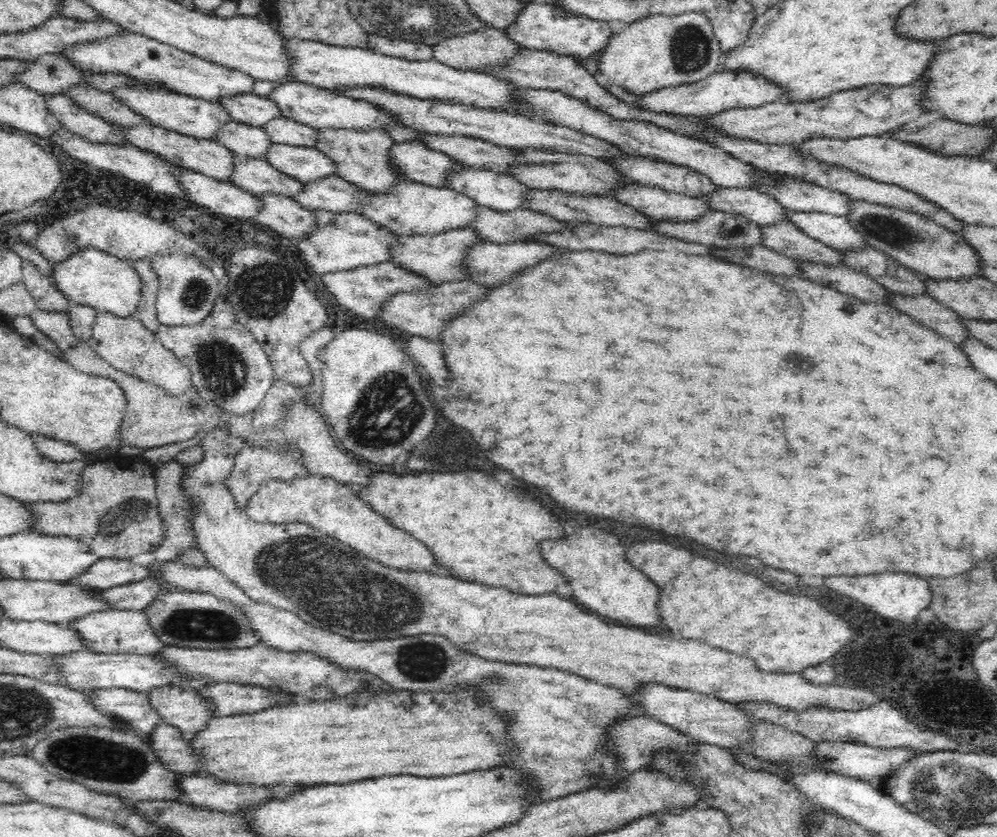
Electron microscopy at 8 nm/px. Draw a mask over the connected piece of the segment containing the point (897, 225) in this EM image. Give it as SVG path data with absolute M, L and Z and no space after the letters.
M850 199L845 214L848 224L861 234L866 245L886 254L888 258L899 262L902 266L935 279L959 279L979 276L979 262L972 248L957 234L943 226L938 226L930 219L908 212L904 209L873 203L864 199Z

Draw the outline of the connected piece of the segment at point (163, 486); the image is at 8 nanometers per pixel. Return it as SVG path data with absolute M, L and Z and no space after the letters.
M168 461L168 464L158 462L156 470L158 470L158 498L160 501L160 513L164 518L164 525L167 526L168 536L158 550L152 550L150 554L142 554L139 557L130 558L136 564L142 566L156 566L158 564L168 564L168 562L179 562L182 554L188 554L190 550L200 550L198 543L198 533L194 529L194 522L197 518L197 504L192 501L190 495L186 495L184 489L184 478L188 474L188 469L179 462Z

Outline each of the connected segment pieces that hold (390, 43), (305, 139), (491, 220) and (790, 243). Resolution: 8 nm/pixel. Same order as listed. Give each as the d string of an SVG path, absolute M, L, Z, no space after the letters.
M368 33L367 48L372 52L400 57L408 60L428 60L433 58L432 47L423 42L408 42Z
M282 116L273 118L264 124L264 132L272 143L290 146L314 147L315 129Z
M477 205L469 225L483 242L513 243L528 240L524 235L563 229L565 223L522 207L499 211Z
M788 219L761 226L761 245L798 261L841 264L840 251L809 237Z

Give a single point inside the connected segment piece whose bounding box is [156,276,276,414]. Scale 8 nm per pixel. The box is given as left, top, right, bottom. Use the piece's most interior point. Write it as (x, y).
(228, 366)

